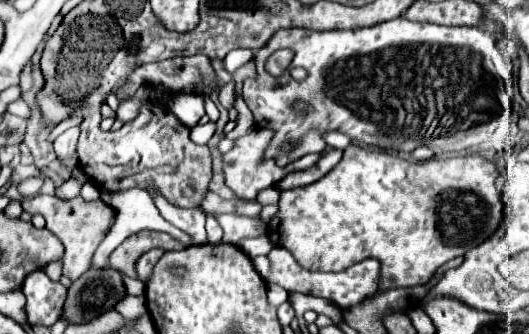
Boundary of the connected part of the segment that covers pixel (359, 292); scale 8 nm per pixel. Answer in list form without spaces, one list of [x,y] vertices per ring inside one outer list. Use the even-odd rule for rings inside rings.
[[[278,246],[278,248],[272,248],[268,252],[268,260],[270,260],[268,280],[272,284],[278,284],[278,286],[282,286],[284,290],[290,290],[290,292],[316,294],[320,298],[330,300],[332,304],[336,304],[342,310],[360,304],[368,296],[374,296],[376,288],[378,288],[380,262],[376,258],[366,258],[366,260],[362,260],[362,262],[358,262],[358,264],[354,264],[354,266],[342,270],[342,272],[314,272],[314,270],[302,268],[286,248]]]

